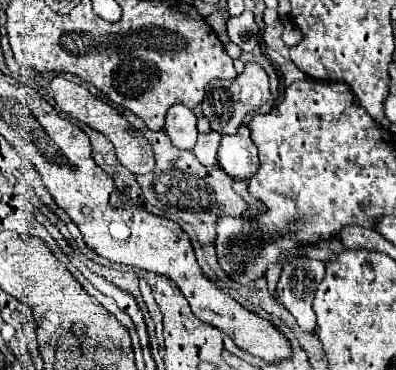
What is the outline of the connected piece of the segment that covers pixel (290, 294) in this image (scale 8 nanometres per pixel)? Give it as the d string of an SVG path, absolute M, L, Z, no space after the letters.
M299 257L283 265L275 297L297 319L297 325L303 331L315 329L315 313L311 309L311 301L317 285L323 279L323 273L325 263L309 257Z

